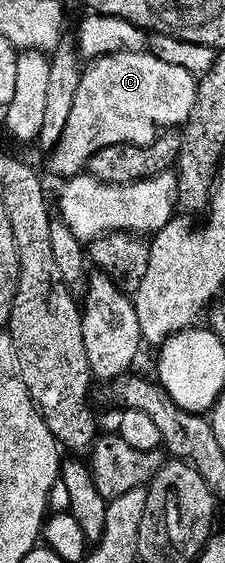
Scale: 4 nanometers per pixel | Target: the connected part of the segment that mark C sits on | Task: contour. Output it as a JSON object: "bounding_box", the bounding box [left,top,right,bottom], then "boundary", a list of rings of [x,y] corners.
{"bounding_box":[49,50,198,178],"boundary":[[[141,50],[110,51],[96,57],[92,61],[94,64],[82,71],[81,85],[75,94],[75,106],[71,108],[71,118],[67,118],[67,130],[63,130],[63,138],[50,155],[53,157],[49,160],[49,168],[55,175],[65,176],[64,178],[80,176],[88,169],[89,159],[99,154],[99,150],[120,144],[134,144],[145,148],[148,144],[154,144],[162,132],[180,129],[189,120],[191,110],[195,108],[198,77],[179,66],[163,62],[148,51],[137,51]]]}

